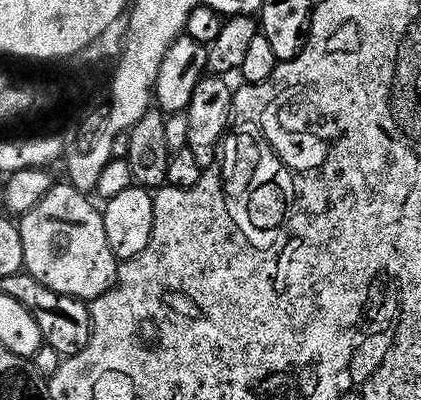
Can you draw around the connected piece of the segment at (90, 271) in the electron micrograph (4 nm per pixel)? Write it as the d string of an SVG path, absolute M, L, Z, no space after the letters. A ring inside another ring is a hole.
M60 180L50 187L46 196L42 196L42 200L38 200L38 204L34 204L34 208L30 208L30 212L21 214L18 218L24 270L27 274L34 276L38 284L46 284L46 288L54 292L85 300L102 296L102 292L109 290L116 281L118 265L118 259L112 254L110 244L106 240L103 213L98 206L96 210L95 204L88 198L91 197L85 191L74 188L66 180Z

